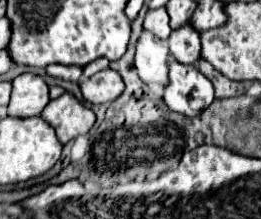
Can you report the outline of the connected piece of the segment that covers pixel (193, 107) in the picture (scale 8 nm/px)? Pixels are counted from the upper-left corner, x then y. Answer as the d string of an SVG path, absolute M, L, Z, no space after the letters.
M172 59L168 69L168 85L162 91L162 99L172 111L194 117L212 103L214 87L198 71L198 67L182 65Z

